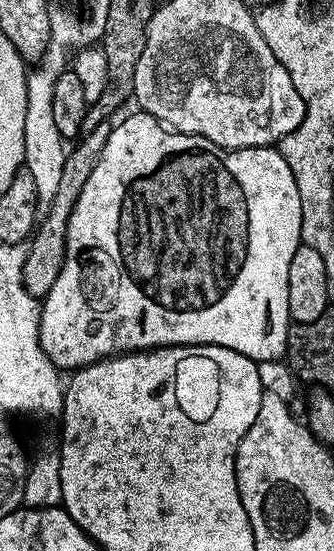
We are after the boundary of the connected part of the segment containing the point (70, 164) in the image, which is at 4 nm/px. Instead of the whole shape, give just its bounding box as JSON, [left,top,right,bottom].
[23,122,111,300]

